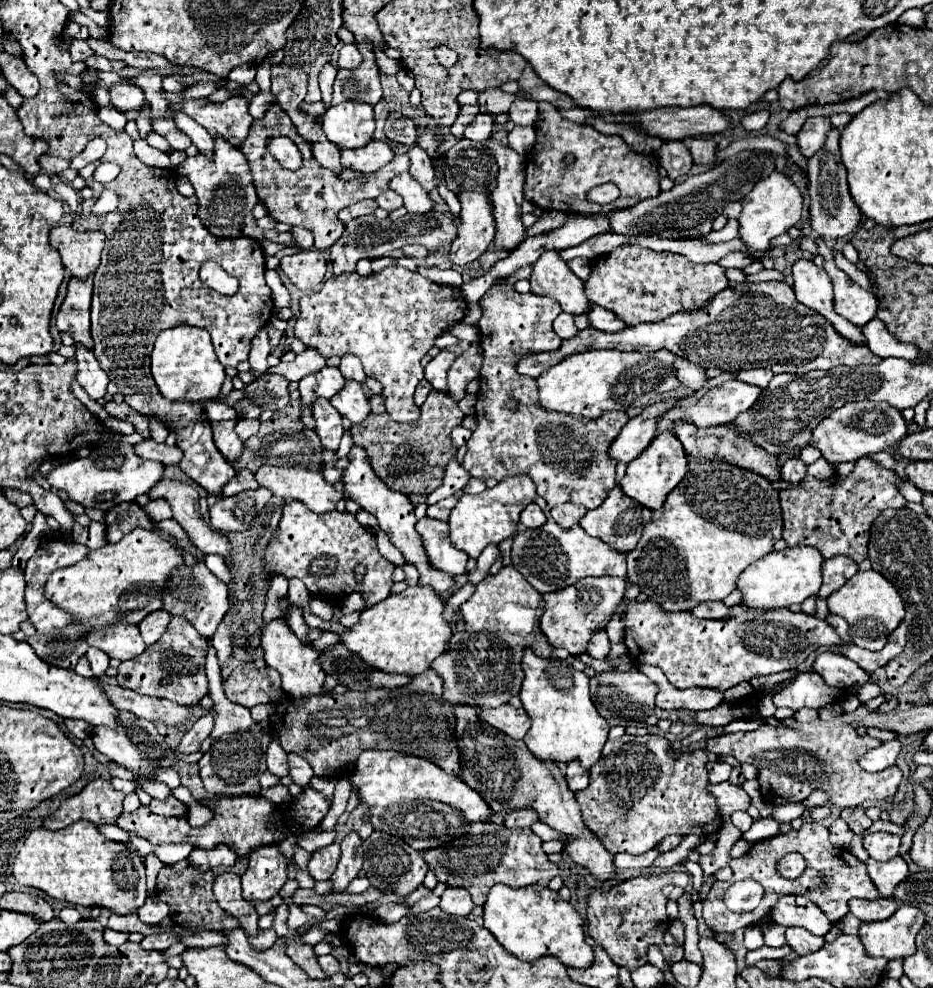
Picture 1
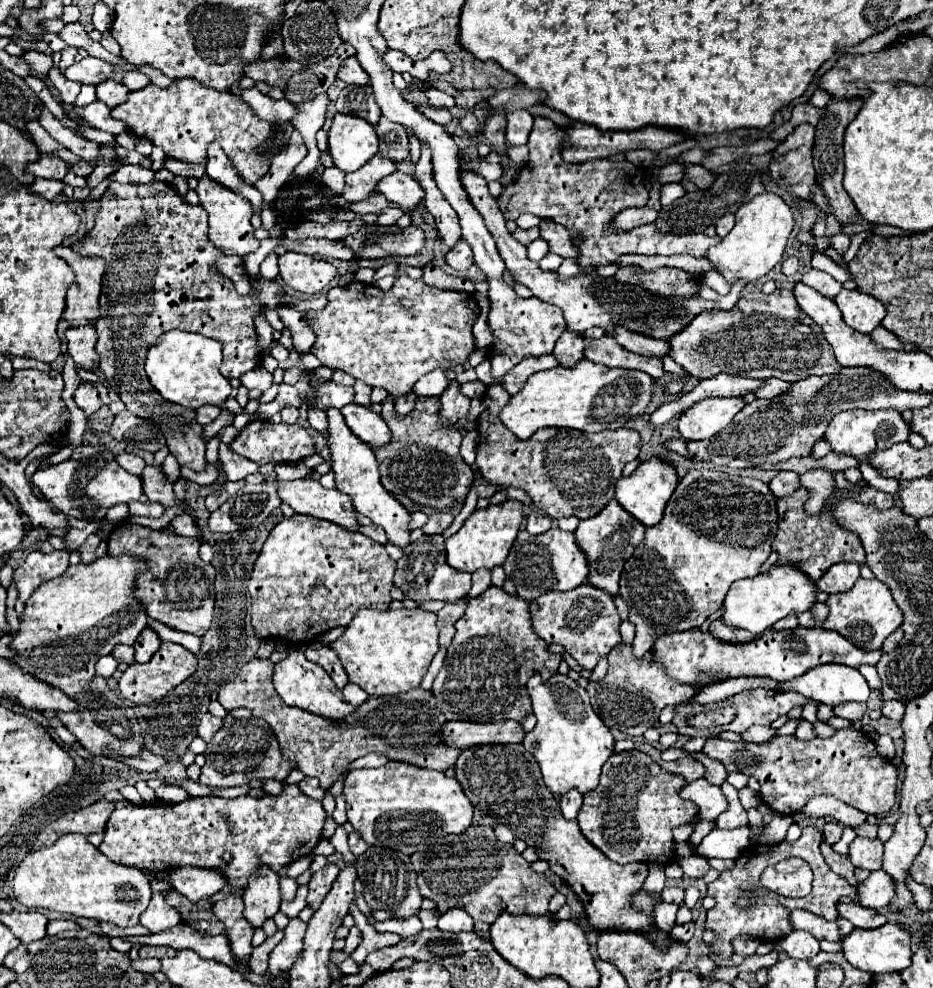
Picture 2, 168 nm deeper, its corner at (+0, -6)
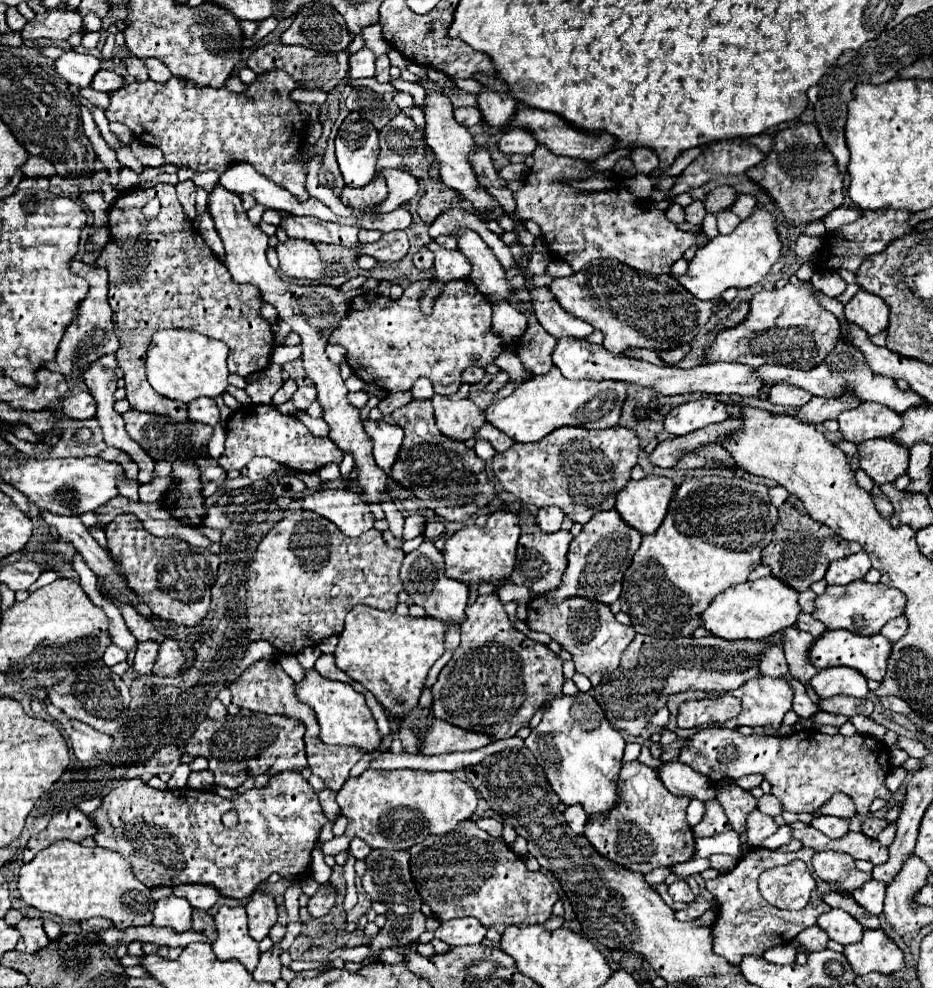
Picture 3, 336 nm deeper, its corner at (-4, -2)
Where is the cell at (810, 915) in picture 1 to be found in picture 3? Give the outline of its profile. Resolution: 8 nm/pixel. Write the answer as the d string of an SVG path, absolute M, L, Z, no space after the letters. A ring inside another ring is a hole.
M831 909L829 913L819 915L817 925L829 935L829 939L849 945L849 943L859 943L863 935L863 927L845 911L841 909Z

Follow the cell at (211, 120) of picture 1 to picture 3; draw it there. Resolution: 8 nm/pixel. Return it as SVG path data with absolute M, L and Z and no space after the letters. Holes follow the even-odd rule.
M281 70L258 75L257 81L243 93L199 87L191 81L181 81L179 77L171 77L167 83L135 81L111 93L111 105L105 115L109 121L125 123L139 141L159 147L167 163L221 173L227 163L245 161L299 201L307 201L307 165L295 161L295 155L307 137L307 123L299 117L295 101L289 99L289 91L295 87L297 83Z

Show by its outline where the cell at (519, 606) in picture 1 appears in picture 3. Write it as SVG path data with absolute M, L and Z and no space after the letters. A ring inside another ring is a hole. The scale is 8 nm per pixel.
M497 593L479 595L473 605L467 605L465 615L461 645L431 687L433 713L437 719L487 733L493 739L513 737L529 725L547 697L561 695L563 661L547 645L531 641L513 625Z

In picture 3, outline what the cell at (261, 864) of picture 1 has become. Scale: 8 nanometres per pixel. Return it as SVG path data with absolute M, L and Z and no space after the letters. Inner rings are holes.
M255 891L245 909L249 915L249 933L255 941L261 941L263 937L267 937L269 929L277 923L275 899L269 893Z

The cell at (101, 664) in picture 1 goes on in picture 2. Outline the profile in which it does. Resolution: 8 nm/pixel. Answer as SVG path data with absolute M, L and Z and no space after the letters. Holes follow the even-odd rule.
M105 655L105 657L101 657L99 661L97 661L97 665L95 665L95 669L97 669L97 673L99 675L103 675L103 677L111 677L113 675L113 671L117 669L117 659L113 657L113 655Z

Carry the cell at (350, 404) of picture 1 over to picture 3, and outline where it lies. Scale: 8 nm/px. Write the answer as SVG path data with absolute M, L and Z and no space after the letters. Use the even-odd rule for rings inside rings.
M363 419L363 427L367 435L373 439L373 455L377 465L389 475L403 441L403 431L397 425L373 419Z

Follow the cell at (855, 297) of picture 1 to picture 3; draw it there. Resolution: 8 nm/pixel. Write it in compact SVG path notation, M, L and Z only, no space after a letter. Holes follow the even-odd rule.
M863 289L845 305L845 319L865 329L869 335L877 335L889 323L889 307L877 295Z

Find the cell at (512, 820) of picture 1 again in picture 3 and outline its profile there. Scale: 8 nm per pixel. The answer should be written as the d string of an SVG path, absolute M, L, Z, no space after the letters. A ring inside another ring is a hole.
M477 819L477 825L491 835L501 835L503 833L503 823L499 823L495 819Z

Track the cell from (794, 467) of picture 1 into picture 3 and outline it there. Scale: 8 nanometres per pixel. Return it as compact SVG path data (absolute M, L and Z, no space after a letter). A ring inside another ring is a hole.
M775 485L775 487L769 489L769 497L771 497L771 503L773 503L775 507L781 507L781 503L785 503L785 499L789 497L789 493L787 493L785 487Z

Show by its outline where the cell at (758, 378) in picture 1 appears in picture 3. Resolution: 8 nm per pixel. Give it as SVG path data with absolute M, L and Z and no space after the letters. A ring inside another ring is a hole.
M777 383L771 387L769 401L775 405L785 405L785 407L801 407L805 405L813 395L805 389L799 389L789 383Z

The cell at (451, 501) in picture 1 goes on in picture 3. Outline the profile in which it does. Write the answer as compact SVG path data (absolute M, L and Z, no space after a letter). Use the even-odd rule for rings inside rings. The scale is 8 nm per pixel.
M429 521L427 525L425 525L425 537L427 539L437 539L439 535L443 535L445 533L445 525L441 523L441 521Z

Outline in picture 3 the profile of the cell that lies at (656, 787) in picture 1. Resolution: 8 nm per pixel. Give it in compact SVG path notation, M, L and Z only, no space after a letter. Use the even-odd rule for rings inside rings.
M639 761L623 763L619 773L619 803L609 815L587 819L585 837L607 859L639 873L649 873L657 867L673 867L689 861L695 853L695 837L685 819L685 809L691 801L677 797L663 787L657 769Z

